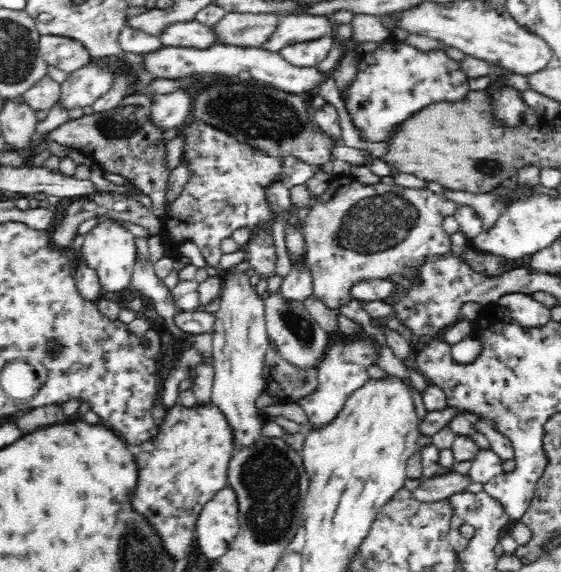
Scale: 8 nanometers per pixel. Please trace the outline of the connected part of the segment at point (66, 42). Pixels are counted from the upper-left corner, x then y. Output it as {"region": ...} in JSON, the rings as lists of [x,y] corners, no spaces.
{"region":[[[40,35],[38,47],[47,64],[68,73],[89,62],[90,54],[85,46],[81,42],[67,37]]]}

